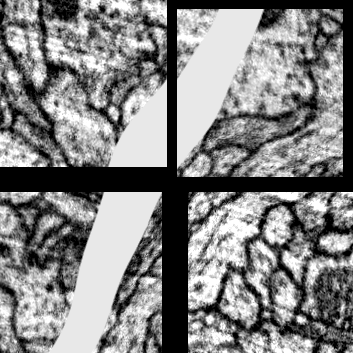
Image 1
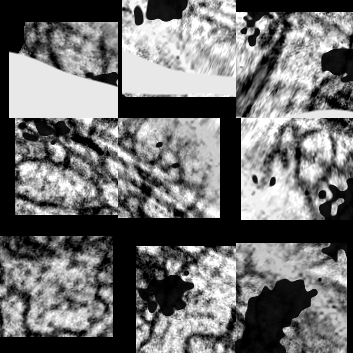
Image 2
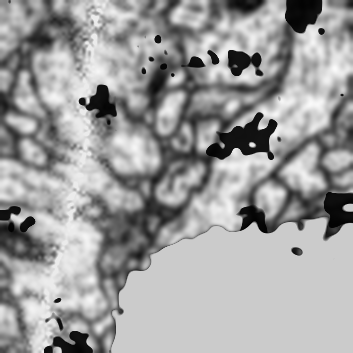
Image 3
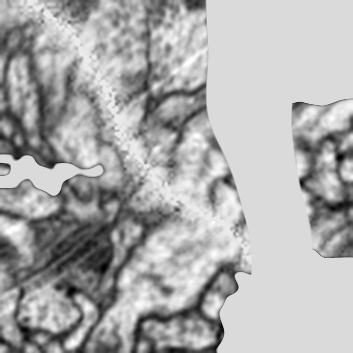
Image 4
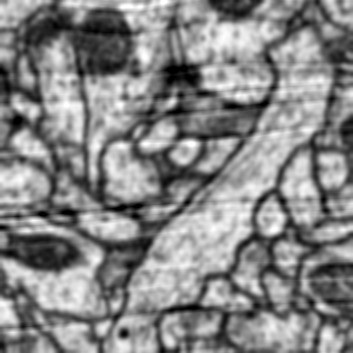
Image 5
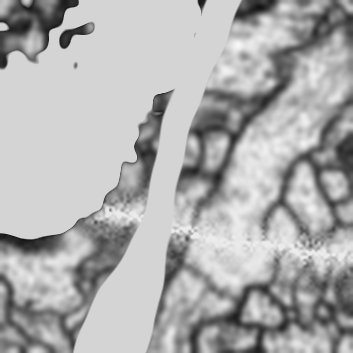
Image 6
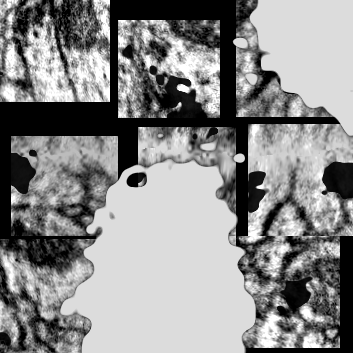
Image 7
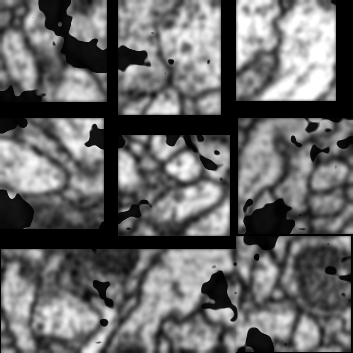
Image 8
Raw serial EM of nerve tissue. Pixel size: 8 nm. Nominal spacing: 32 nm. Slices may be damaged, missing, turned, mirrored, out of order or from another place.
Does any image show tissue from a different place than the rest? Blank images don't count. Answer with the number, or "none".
none

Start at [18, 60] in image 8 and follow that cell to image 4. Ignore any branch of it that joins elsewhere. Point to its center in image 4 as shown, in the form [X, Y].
[24, 102]

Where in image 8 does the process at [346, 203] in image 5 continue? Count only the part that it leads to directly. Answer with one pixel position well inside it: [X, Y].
[330, 203]

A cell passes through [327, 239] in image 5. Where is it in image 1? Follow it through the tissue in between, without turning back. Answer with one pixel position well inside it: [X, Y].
[336, 242]

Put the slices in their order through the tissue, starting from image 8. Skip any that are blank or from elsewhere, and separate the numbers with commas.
8, 4, 1, 2, 3, 6, 7, 5

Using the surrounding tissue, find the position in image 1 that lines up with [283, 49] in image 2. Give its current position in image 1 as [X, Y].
[315, 107]

